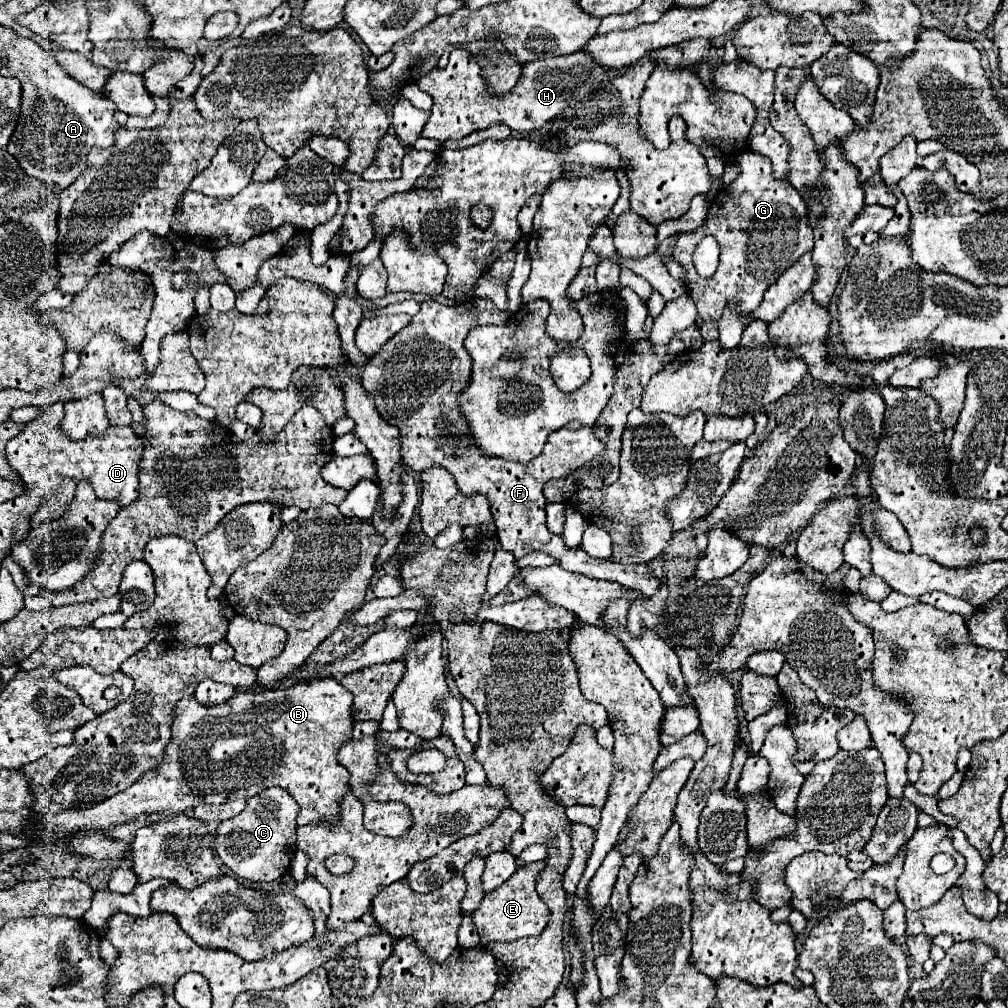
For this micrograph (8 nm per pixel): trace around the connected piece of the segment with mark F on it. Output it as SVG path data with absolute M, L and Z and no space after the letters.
M470 297L456 307L420 307L420 311L412 317L412 323L396 333L380 349L380 353L366 363L368 367L364 367L362 373L362 387L374 397L380 417L400 429L404 465L416 473L434 465L444 467L456 479L458 489L464 495L486 495L502 549L512 551L516 559L530 551L544 551L558 559L566 571L576 575L616 581L618 585L636 589L646 597L656 595L660 579L648 565L620 565L610 559L594 559L580 547L566 547L562 535L554 535L546 529L546 499L542 495L542 487L550 479L568 477L572 471L604 451L604 443L596 439L592 427L576 421L560 427L548 437L544 451L528 463L490 457L476 447L458 407L458 395L470 383L470 355L464 349L464 339L472 327L506 323L508 317L510 315L500 311L490 299L480 297Z

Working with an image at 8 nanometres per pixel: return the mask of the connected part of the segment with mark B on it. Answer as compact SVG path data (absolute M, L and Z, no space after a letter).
M334 677L314 679L314 681L306 681L306 683L294 683L292 687L284 687L284 689L278 687L278 689L270 689L270 691L258 691L258 693L236 693L232 699L228 699L226 703L216 705L216 707L204 707L204 705L196 703L194 697L188 697L188 699L184 697L176 705L174 723L172 723L172 741L166 747L164 759L162 759L158 769L148 771L138 783L134 783L126 791L116 793L114 797L110 797L110 799L106 799L106 801L102 801L102 803L94 805L94 807L68 809L68 811L60 811L56 815L50 815L50 817L40 817L38 825L44 825L44 831L52 833L54 837L56 835L64 837L64 835L70 835L70 833L76 833L76 831L108 829L112 825L120 825L120 823L126 823L126 821L132 821L132 819L138 819L138 817L144 817L144 815L150 815L150 813L158 813L158 811L174 811L176 813L176 811L190 811L200 803L204 803L204 805L220 805L220 803L226 803L226 801L232 801L232 799L250 799L250 797L262 793L268 787L282 787L298 801L298 805L300 805L300 812L296 818L298 826L308 825L308 823L322 823L322 821L324 823L338 823L340 821L340 799L350 791L350 783L348 783L350 779L348 779L348 771L336 761L336 751L342 747L342 743L352 739L350 707L352 707L352 693L348 693L346 687L342 687Z

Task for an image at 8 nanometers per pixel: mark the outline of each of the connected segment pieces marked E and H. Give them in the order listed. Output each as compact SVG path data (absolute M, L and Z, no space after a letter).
M544 861L528 863L516 869L516 873L504 881L494 893L486 895L482 899L480 909L472 913L472 923L480 935L480 945L486 947L488 943L496 941L514 941L520 937L538 937L542 929L548 923L550 909L548 905L538 897L534 885L536 885L536 875L544 869Z
M454 49L450 53L450 63L446 65L446 69L434 69L416 83L434 99L434 107L430 111L432 115L422 131L422 137L430 137L444 143L448 139L462 139L474 131L488 129L498 123L504 123L518 133L530 133L542 129L546 123L562 115L570 101L582 101L602 81L610 81L622 75L624 71L626 67L600 67L586 51L576 51L572 55L548 57L526 63L522 67L520 83L516 83L512 91L496 95L482 79L476 57L466 49Z

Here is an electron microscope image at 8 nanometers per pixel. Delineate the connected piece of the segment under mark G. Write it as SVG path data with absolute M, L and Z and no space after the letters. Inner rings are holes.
M748 150L738 155L737 163L742 168L740 175L710 202L704 225L692 233L680 233L674 247L674 259L686 271L688 295L700 315L696 327L704 341L718 339L718 321L724 307L736 307L738 315L750 315L760 305L764 291L814 247L806 203L788 181L773 176L770 159ZM706 235L716 237L722 249L720 267L710 279L702 279L692 263L692 253Z

